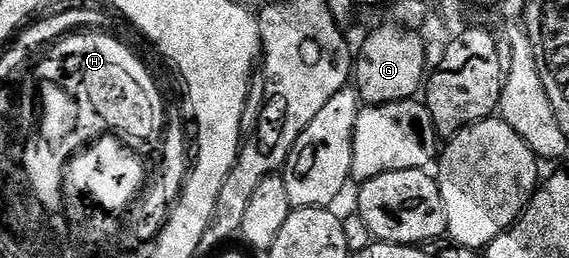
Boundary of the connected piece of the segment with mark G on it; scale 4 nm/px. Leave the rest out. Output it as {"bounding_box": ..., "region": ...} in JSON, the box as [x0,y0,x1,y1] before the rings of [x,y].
{"bounding_box":[355,25,426,105],"region":[[[385,25],[382,29],[375,30],[362,43],[361,50],[359,48],[356,50],[355,88],[358,97],[365,105],[386,105],[392,101],[408,101],[416,98],[426,80],[424,59],[426,42],[417,34],[420,32],[397,25]]]}

